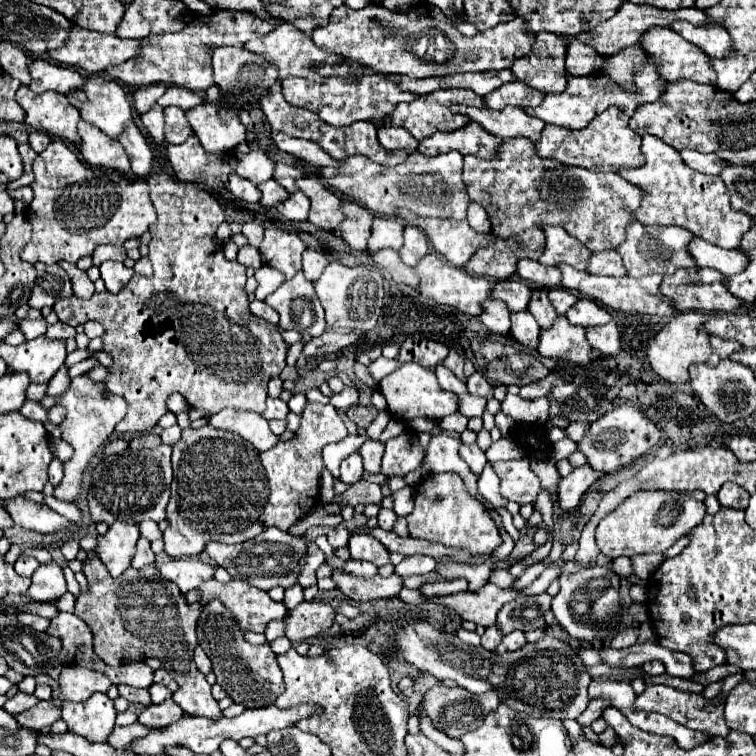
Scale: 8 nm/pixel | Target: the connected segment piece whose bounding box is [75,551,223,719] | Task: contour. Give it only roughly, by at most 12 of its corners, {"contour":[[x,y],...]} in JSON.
{"contour":[[93,551],[75,615],[107,665],[161,659],[189,715],[219,719],[193,661],[199,609],[157,565]]}

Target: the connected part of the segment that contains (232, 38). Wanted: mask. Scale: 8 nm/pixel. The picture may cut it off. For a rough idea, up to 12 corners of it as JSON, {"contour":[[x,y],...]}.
{"contour":[[219,11],[141,41],[105,73],[131,87],[205,91],[215,47],[243,47],[275,25]]}

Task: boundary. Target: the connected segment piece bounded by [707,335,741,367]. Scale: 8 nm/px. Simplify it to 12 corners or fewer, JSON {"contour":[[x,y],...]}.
{"contour":[[711,335],[713,353],[707,361],[715,367],[733,351],[741,349],[737,341]]}

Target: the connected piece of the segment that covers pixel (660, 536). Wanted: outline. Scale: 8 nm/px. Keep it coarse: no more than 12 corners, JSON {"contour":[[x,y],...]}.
{"contour":[[673,491],[627,497],[597,525],[599,551],[663,553],[705,517]]}

